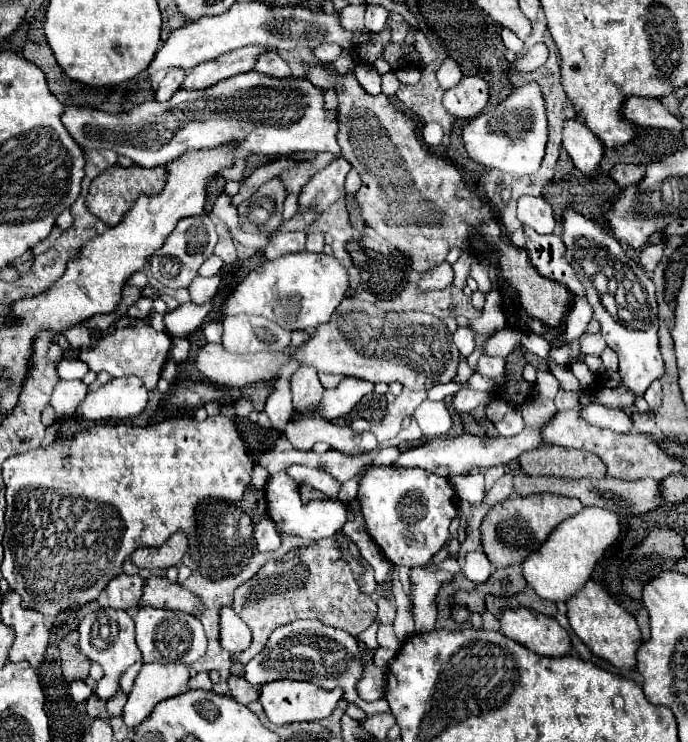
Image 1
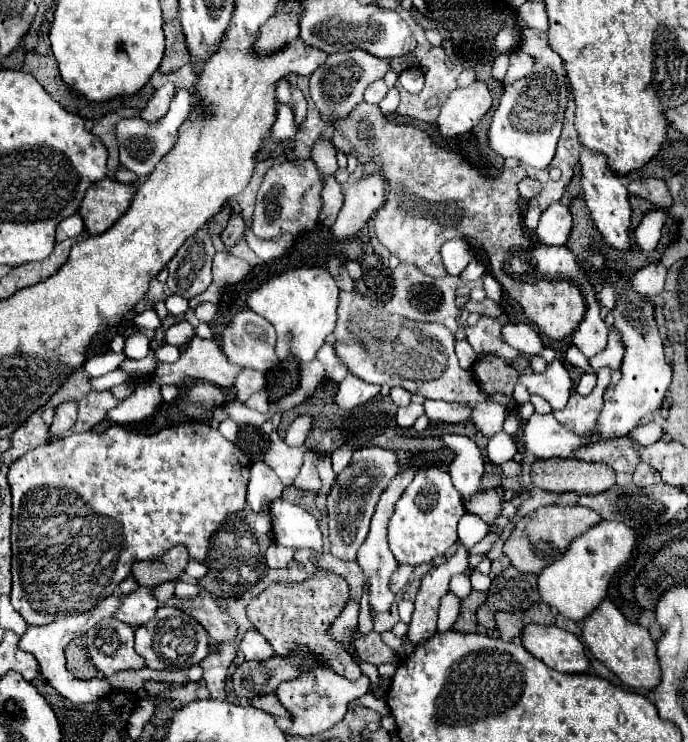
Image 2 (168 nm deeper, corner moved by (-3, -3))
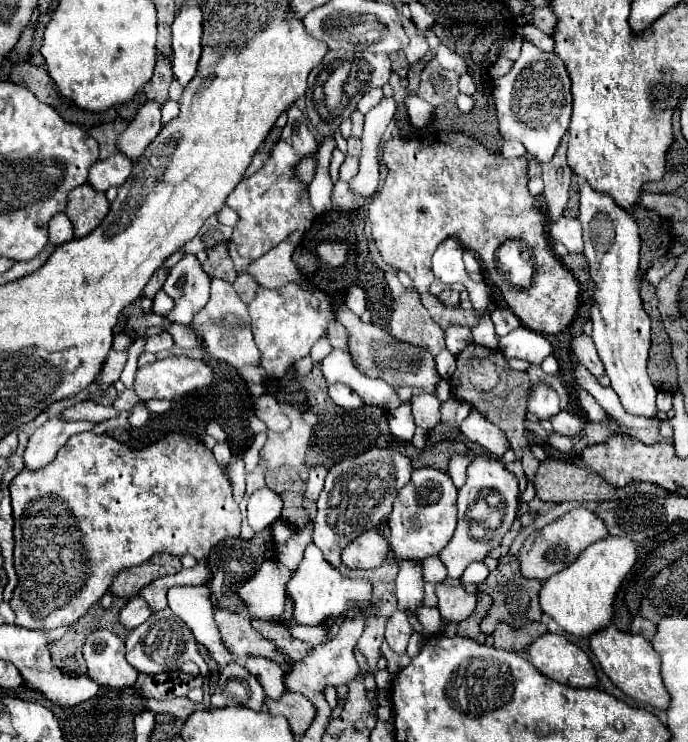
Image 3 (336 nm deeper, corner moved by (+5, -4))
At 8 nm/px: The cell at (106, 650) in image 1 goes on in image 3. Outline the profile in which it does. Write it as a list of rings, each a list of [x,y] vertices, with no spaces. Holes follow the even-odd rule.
[[[94,629],[84,643],[84,659],[88,677],[104,687],[132,687],[136,683],[136,669],[124,659],[124,641],[108,629]]]

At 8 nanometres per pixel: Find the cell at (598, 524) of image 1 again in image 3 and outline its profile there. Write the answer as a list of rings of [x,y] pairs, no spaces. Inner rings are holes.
[[[604,537],[604,541],[596,541],[580,553],[580,557],[562,569],[554,577],[542,583],[540,589],[540,607],[546,615],[550,615],[564,631],[588,637],[590,633],[606,627],[612,619],[612,603],[616,599],[616,591],[632,565],[636,563],[636,543],[626,537]]]

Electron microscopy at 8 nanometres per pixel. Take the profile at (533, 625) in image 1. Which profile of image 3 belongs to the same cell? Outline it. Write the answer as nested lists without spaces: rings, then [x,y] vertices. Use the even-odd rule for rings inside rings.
[[[544,633],[528,645],[526,653],[540,673],[558,683],[570,687],[594,687],[598,683],[588,655],[564,635]]]

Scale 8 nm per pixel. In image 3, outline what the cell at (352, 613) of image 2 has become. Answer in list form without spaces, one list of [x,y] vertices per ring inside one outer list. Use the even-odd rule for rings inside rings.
[[[292,625],[292,637],[298,637],[310,645],[320,645],[330,637],[330,625]]]

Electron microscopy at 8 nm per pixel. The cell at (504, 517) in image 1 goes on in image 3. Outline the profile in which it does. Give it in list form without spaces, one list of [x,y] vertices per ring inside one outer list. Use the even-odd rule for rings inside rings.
[[[572,509],[566,515],[562,515],[560,519],[548,523],[546,527],[542,527],[540,531],[534,531],[528,535],[528,539],[524,541],[518,561],[520,561],[520,571],[524,573],[524,577],[528,579],[548,579],[550,575],[566,569],[578,555],[582,549],[586,549],[590,543],[604,539],[608,535],[606,525],[588,509]]]

